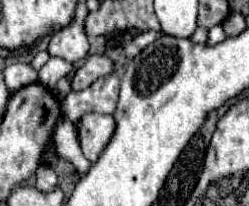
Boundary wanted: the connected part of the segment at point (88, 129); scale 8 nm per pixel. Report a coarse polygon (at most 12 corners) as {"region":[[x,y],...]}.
{"region":[[89,113],[79,123],[83,155],[95,163],[113,137],[113,115]]}

